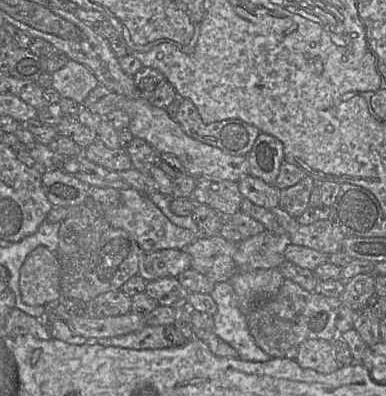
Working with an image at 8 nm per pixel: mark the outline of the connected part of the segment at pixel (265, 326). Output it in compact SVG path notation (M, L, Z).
M284 278L274 298L260 301L247 314L249 331L257 346L272 358L296 360L301 343L307 339L332 342L338 335L336 319L342 304L341 297L327 297L317 291L308 291Z

